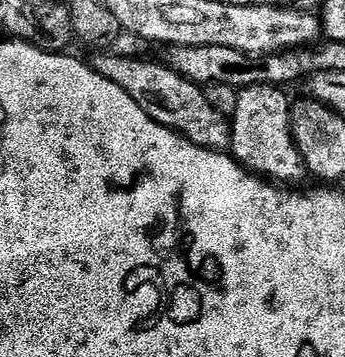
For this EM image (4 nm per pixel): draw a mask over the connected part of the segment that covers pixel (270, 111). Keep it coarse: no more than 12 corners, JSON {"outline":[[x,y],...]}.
{"outline":[[274,83],[245,87],[230,154],[276,185],[309,172],[293,103]]}

